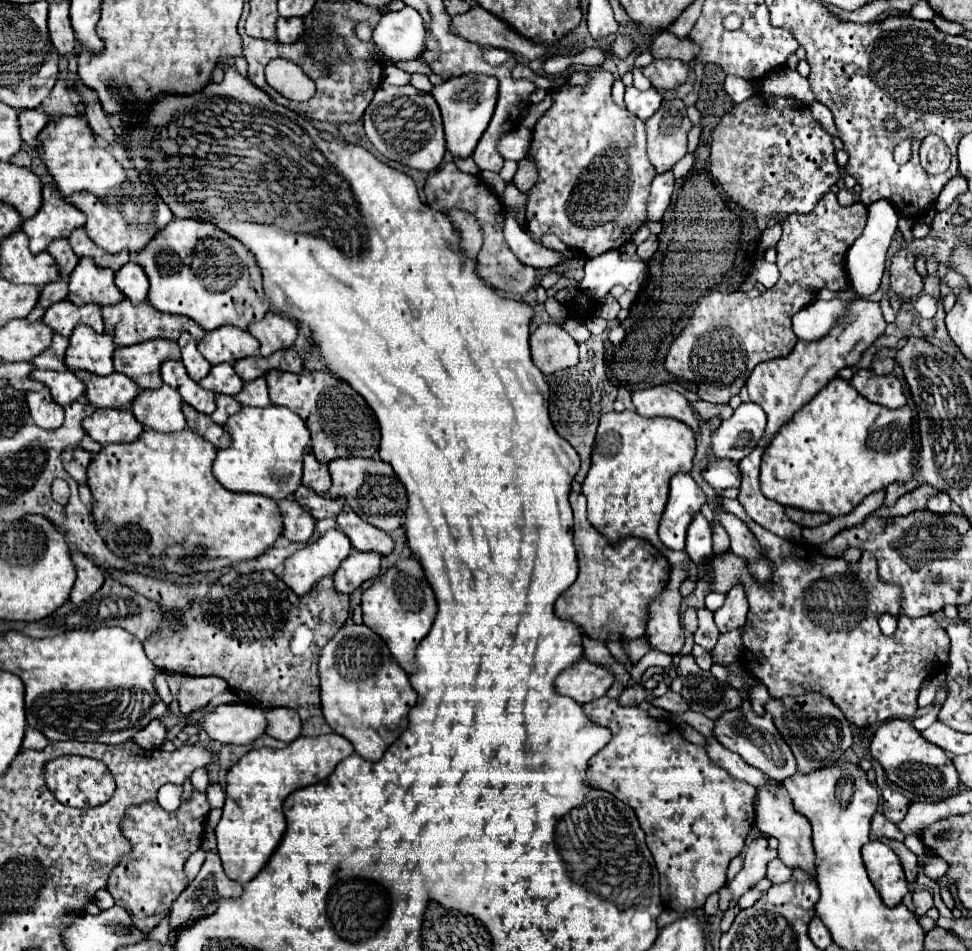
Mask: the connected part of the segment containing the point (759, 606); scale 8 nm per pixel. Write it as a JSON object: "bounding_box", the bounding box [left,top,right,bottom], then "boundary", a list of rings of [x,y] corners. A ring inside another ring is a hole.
{"bounding_box":[712,498,950,728],"boundary":[[[722,498],[722,508],[748,524],[748,528],[758,538],[764,554],[774,562],[772,586],[764,588],[752,580],[746,570],[742,558],[732,552],[724,552],[712,558],[712,590],[728,592],[734,582],[744,582],[746,598],[750,602],[748,622],[750,628],[742,636],[744,640],[744,662],[748,664],[748,672],[754,674],[762,684],[766,684],[772,698],[782,696],[798,696],[806,692],[822,692],[830,696],[834,704],[840,704],[846,720],[858,728],[866,728],[868,724],[884,722],[890,718],[910,718],[916,714],[918,692],[926,678],[934,672],[942,672],[948,666],[948,648],[950,640],[946,632],[938,626],[932,616],[910,618],[900,612],[902,588],[898,584],[886,584],[878,576],[876,558],[870,552],[862,552],[862,558],[854,564],[844,558],[826,558],[812,550],[800,550],[796,554],[788,552],[788,544],[780,544],[780,536],[770,534],[766,528],[750,520],[744,512],[742,504],[732,498]],[[890,612],[898,616],[898,630],[892,638],[884,636],[878,628],[878,616]]]}

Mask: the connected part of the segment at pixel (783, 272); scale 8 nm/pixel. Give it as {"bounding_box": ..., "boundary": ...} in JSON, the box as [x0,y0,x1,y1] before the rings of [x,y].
{"bounding_box":[664,192,868,404],"boundary":[[[834,192],[824,194],[816,208],[808,214],[790,214],[782,224],[784,232],[778,250],[780,280],[766,290],[760,298],[748,298],[746,292],[728,292],[726,300],[712,304],[702,318],[702,300],[696,304],[688,326],[672,342],[664,366],[672,376],[692,380],[698,386],[698,396],[712,404],[726,404],[740,392],[752,370],[768,360],[784,358],[798,342],[792,332],[792,316],[816,300],[818,290],[826,287],[832,291],[848,284],[844,270],[846,248],[862,234],[868,208],[860,202],[840,206]]]}

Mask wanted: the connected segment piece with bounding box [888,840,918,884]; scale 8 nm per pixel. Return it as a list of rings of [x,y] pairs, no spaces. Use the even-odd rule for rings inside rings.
[[[888,840],[888,844],[892,846],[892,850],[898,854],[902,866],[904,866],[904,872],[906,872],[906,880],[908,884],[916,884],[916,876],[918,876],[918,858],[916,854],[912,854],[902,842],[896,842],[896,840]]]

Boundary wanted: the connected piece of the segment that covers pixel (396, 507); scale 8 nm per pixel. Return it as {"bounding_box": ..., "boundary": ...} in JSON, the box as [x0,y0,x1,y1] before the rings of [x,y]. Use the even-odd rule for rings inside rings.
{"bounding_box":[328,458,406,532],"boundary":[[[338,458],[328,464],[332,476],[330,498],[344,498],[352,510],[366,522],[374,524],[384,532],[392,532],[402,524],[406,508],[406,490],[394,474],[392,466],[376,458]]]}

